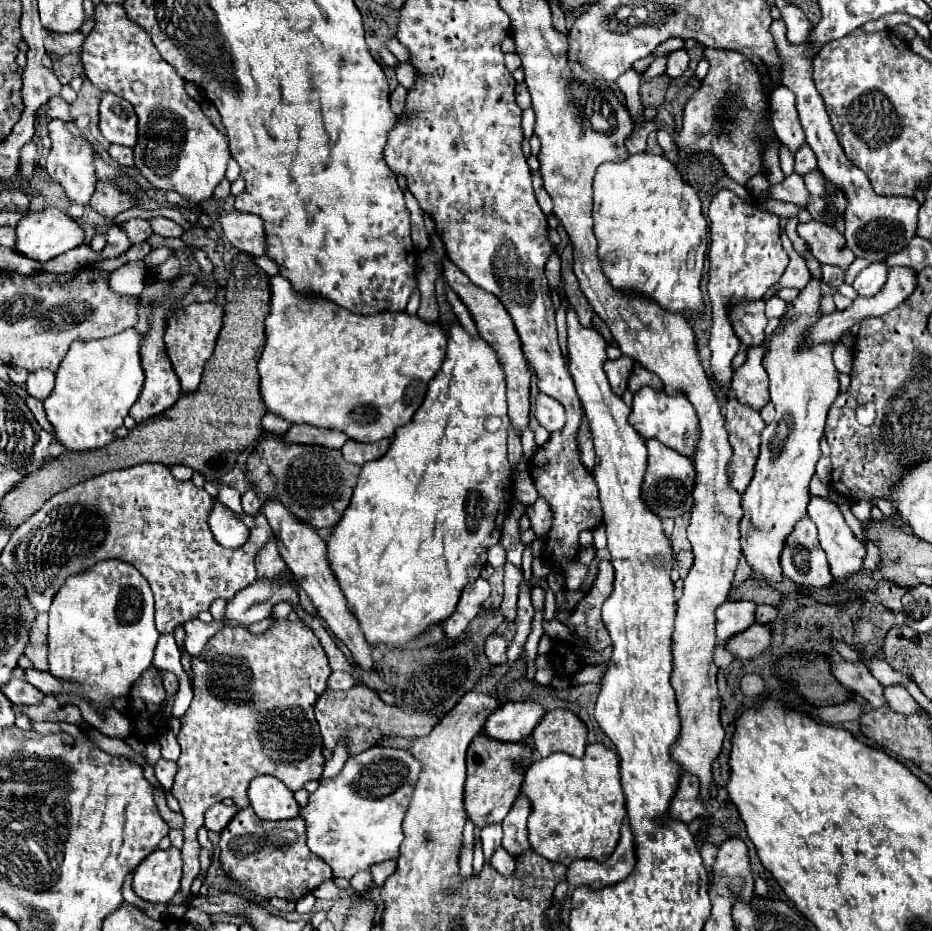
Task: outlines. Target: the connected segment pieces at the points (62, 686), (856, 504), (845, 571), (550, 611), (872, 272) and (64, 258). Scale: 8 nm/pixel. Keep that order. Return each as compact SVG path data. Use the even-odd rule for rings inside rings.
M28 668L26 670L26 682L30 682L34 688L42 690L44 694L70 694L70 684L66 686L66 682L50 676L50 672L40 672L36 668Z
M854 500L852 502L852 514L862 522L862 524L870 524L872 516L870 516L872 506L866 504L866 500Z
M812 498L810 504L808 504L808 516L812 518L812 522L816 524L818 528L818 542L822 546L822 550L826 552L826 558L828 558L828 564L830 564L830 574L834 576L836 582L844 582L848 580L850 576L854 576L856 572L862 570L862 560L866 556L866 548L864 544L860 544L852 530L848 528L840 508L824 498Z
M547 589L545 594L545 610L544 610L544 619L546 621L552 620L555 617L556 612L556 603L555 603L555 593Z
M872 262L868 268L864 268L856 280L854 280L854 290L860 296L874 296L882 290L882 286L886 284L886 276L888 276L888 266L886 262Z
M78 246L78 248L72 248L70 252L62 254L62 256L56 256L48 262L42 264L42 268L46 272L52 272L52 274L62 274L62 272L76 272L80 268L84 268L84 264L92 264L92 262L84 262L84 256L88 254L98 254L94 252L90 246Z

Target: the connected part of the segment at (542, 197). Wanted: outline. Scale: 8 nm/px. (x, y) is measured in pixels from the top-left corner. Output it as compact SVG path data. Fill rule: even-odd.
M536 172L536 174L532 176L532 180L534 180L535 196L538 198L538 204L540 208L542 208L542 212L544 212L544 214L552 214L553 203L552 200L550 200L550 196L548 196L548 192L546 192L544 186L542 186L542 176L540 176L540 172Z

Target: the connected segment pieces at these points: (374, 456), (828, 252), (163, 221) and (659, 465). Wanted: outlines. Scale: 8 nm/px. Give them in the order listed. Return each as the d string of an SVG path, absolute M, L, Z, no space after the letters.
M348 440L342 446L342 456L346 462L362 466L366 462L372 462L372 460L378 460L380 456L384 456L388 446L390 446L390 440L380 440L374 444L358 444L354 440Z
M811 220L798 224L796 230L800 238L804 238L810 244L812 256L820 264L830 264L846 270L854 262L854 254L850 252L850 248L846 248L844 236L838 230L834 230L834 226Z
M152 218L150 224L152 224L152 230L154 230L156 234L160 234L160 236L182 238L182 234L184 234L182 226L178 226L176 222L172 222L172 220L168 220L168 218Z
M654 438L646 440L646 448L648 448L648 466L646 466L646 474L642 482L642 500L646 500L646 506L660 518L670 518L672 508L690 512L694 506L692 488L694 488L694 478L696 478L692 460L666 448Z

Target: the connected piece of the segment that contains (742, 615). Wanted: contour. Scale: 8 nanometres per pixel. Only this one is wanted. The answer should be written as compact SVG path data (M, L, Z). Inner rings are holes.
M724 602L718 616L716 616L716 632L718 642L724 644L734 634L750 628L754 624L754 602Z

